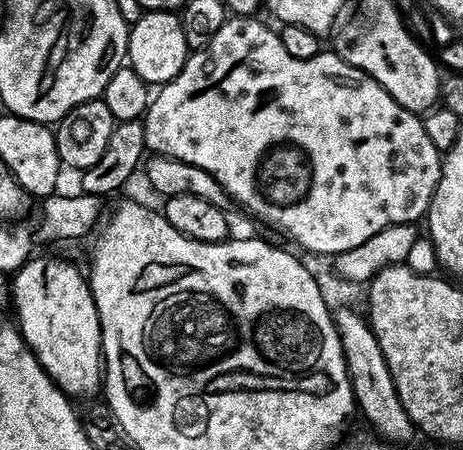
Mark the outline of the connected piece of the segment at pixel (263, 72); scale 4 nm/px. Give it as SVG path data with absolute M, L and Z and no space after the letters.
M232 16L214 32L214 40L201 50L191 51L184 61L182 72L174 76L174 80L163 83L160 90L148 103L148 110L142 119L146 132L146 147L153 155L166 158L177 158L186 164L194 164L194 168L202 168L202 172L210 172L214 180L224 189L225 195L232 198L248 214L261 218L268 226L273 226L280 234L285 234L292 242L297 242L304 250L312 254L330 254L337 256L364 244L370 236L375 236L391 225L406 225L419 223L427 215L428 205L436 191L440 179L441 151L430 144L430 136L426 136L423 121L417 115L411 114L378 80L374 80L364 70L357 66L346 64L334 52L321 52L310 56L310 60L298 60L286 52L279 33L271 30L264 22L259 22L256 16Z

